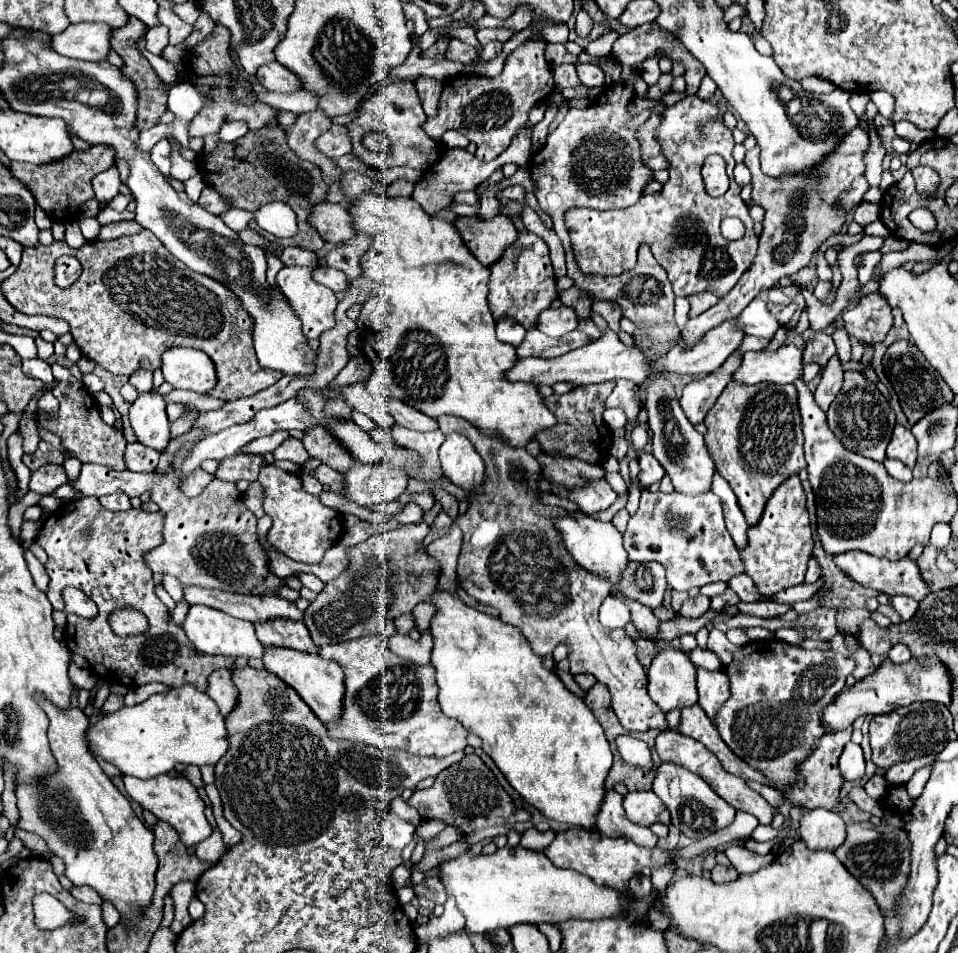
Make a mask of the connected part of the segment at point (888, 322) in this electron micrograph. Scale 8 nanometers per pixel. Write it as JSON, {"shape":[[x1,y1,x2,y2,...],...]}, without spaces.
{"shape":[[875,291,863,295,855,309,845,311,843,323,849,335,865,343,879,343,893,327,893,315,891,307,887,305,887,299,879,291]]}

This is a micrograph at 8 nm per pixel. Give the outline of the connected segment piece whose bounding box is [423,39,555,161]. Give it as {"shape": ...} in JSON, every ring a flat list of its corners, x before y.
{"shape":[[529,39,519,45,507,59,503,73,497,77,453,77,443,83,443,93,439,97,439,113,435,117,427,117,423,123,423,131,441,139,445,131,455,129,461,131,469,141,477,145,477,157,483,161,491,161,501,155,515,133,523,125,529,123,529,111,543,99,547,99,553,89,553,75,549,63,543,57,545,41]]}

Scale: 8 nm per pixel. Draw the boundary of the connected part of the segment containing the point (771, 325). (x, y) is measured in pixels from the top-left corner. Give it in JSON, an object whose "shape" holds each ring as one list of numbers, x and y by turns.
{"shape":[[755,297,739,315,737,315,737,329,745,335,757,335,771,339,777,331,777,319,767,311,765,303]]}

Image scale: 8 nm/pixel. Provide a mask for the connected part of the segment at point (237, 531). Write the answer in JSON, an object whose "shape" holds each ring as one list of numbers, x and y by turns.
{"shape":[[197,441,181,445,175,453,169,469,161,473,159,469,151,473,131,473,131,471,113,471,105,465,85,463,81,475,75,483,83,495,111,495,121,491,125,495,143,495,151,493,151,501,161,507,165,513,165,543,149,551,147,563,153,573,175,575,183,587,199,585,221,591,231,591,239,595,279,595,279,589,285,587,285,579,277,577,269,569,269,555,257,541,257,519,245,507,243,493,237,491,235,483,214,479,207,489,197,497,185,497,175,485,175,469,183,461,183,453,191,449]]}

